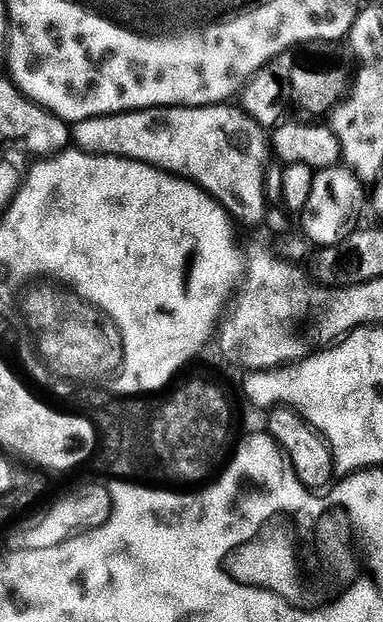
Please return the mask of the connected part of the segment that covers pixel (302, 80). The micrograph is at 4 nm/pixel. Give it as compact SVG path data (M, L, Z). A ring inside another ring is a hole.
M280 55L275 62L269 63L249 79L240 94L242 100L241 109L248 118L256 125L266 130L275 129L283 121L284 94L288 84L291 102L316 116L329 115L342 98L337 90L345 91L349 85L349 77L342 70L330 70L318 72L308 68L294 68L290 71L292 64L289 55ZM310 90L314 90L314 98L310 98Z

